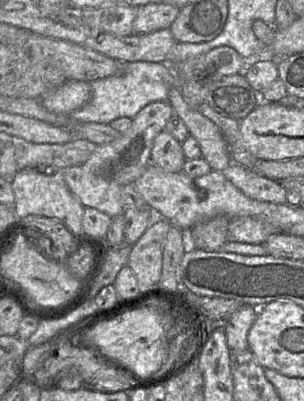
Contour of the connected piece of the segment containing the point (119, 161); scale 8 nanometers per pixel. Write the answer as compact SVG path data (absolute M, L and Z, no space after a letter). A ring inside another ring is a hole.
M168 101L153 102L141 109L132 119L131 126L110 143L98 145L90 157L81 165L60 169L60 174L71 192L84 207L95 208L108 216L123 215L120 189L133 184L150 163L155 137L165 129L174 110Z

